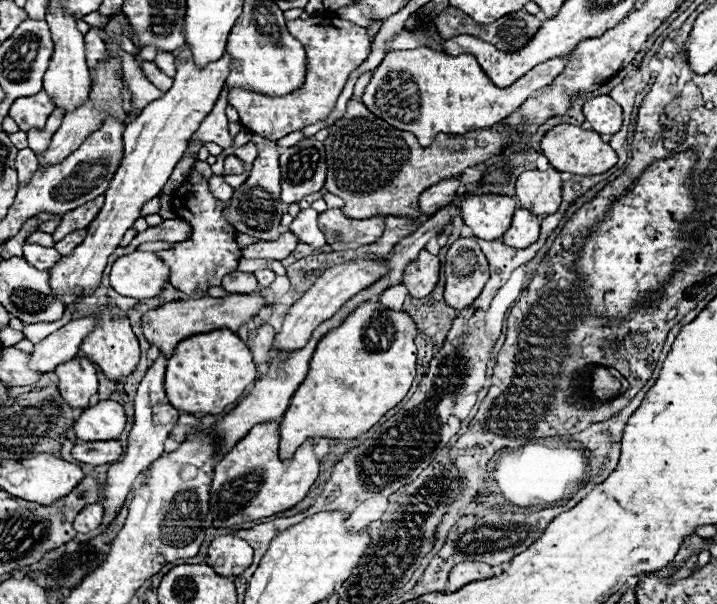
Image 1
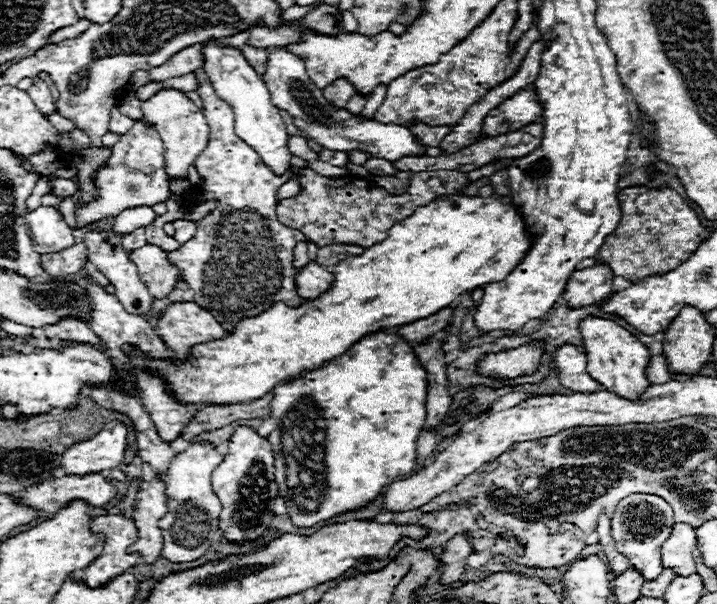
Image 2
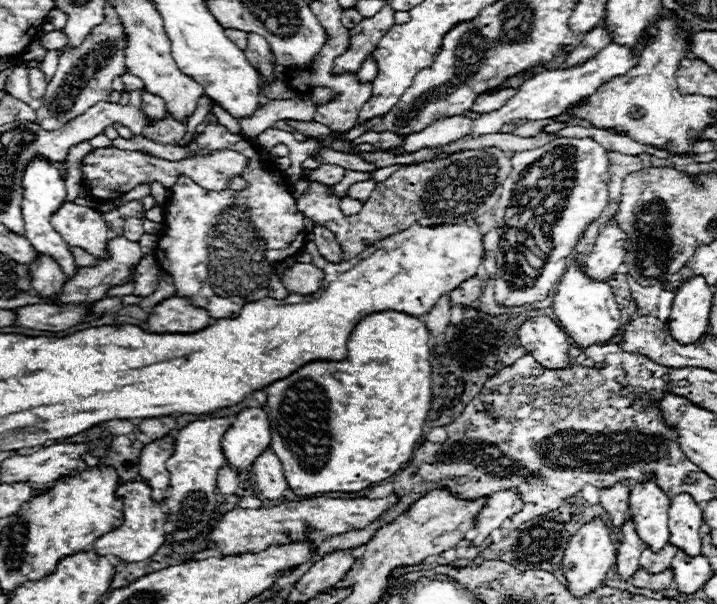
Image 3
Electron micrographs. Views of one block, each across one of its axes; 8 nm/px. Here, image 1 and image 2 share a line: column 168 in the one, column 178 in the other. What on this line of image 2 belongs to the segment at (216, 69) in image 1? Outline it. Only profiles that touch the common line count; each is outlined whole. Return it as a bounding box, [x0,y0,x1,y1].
[142,88,208,178]

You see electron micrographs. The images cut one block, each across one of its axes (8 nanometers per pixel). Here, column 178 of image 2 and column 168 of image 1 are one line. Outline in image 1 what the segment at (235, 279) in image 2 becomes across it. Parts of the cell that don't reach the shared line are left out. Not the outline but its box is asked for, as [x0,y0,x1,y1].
[156,168,242,294]

